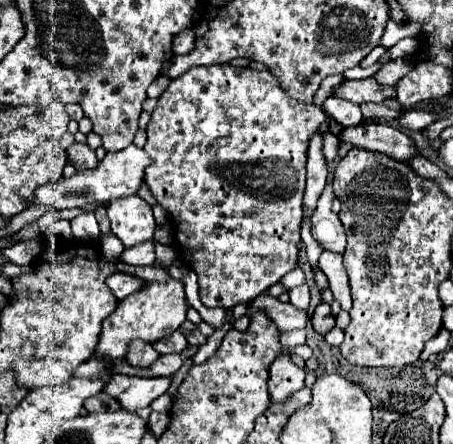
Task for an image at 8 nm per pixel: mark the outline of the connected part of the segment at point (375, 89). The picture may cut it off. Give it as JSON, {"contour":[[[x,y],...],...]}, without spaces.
{"contour":[[[363,78],[363,80],[343,80],[339,86],[333,88],[331,96],[345,98],[349,102],[361,104],[361,102],[383,102],[385,98],[395,96],[395,88],[381,86],[375,78]]]}

